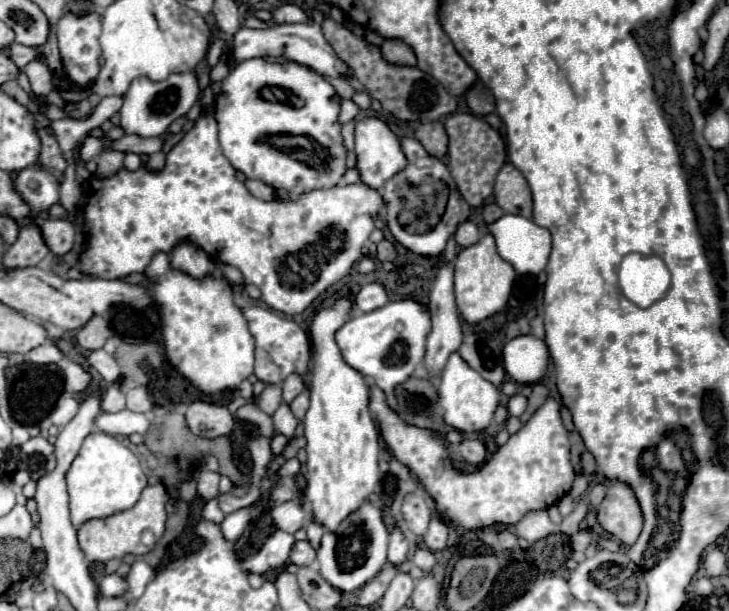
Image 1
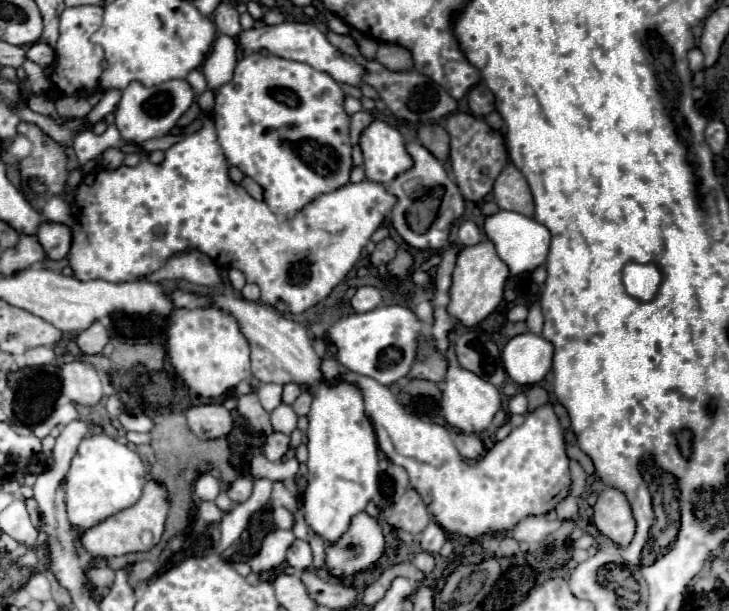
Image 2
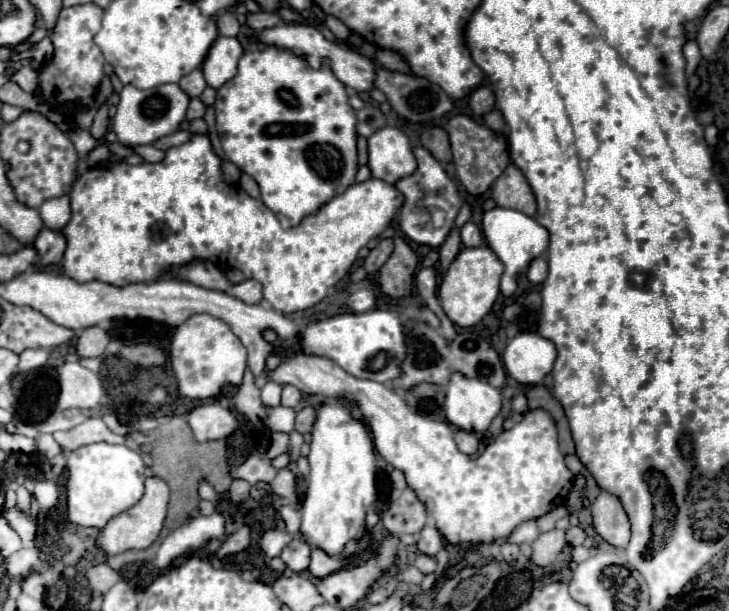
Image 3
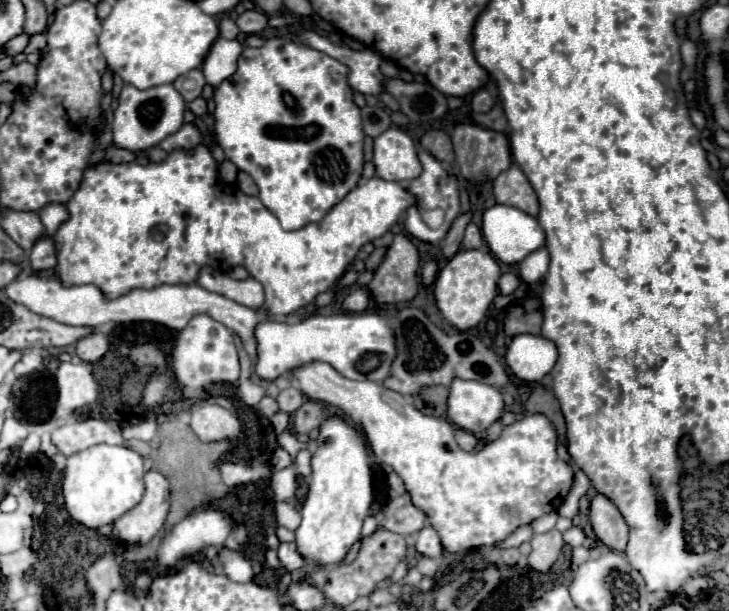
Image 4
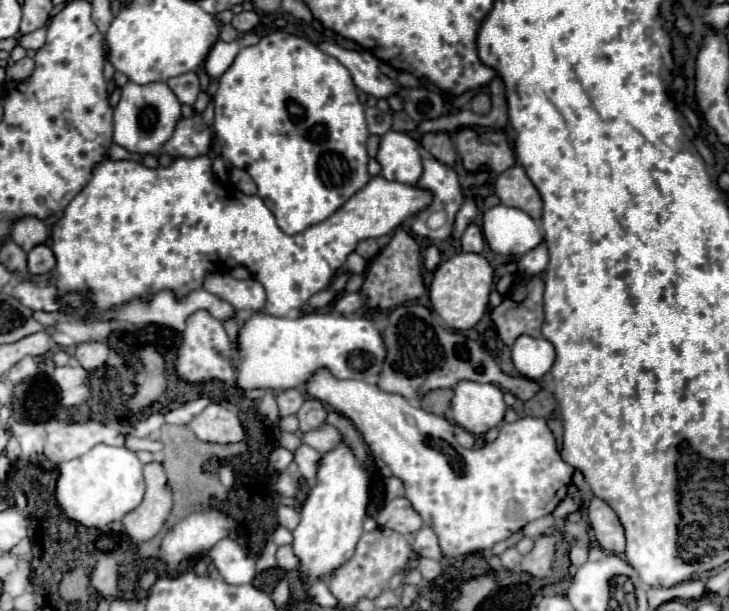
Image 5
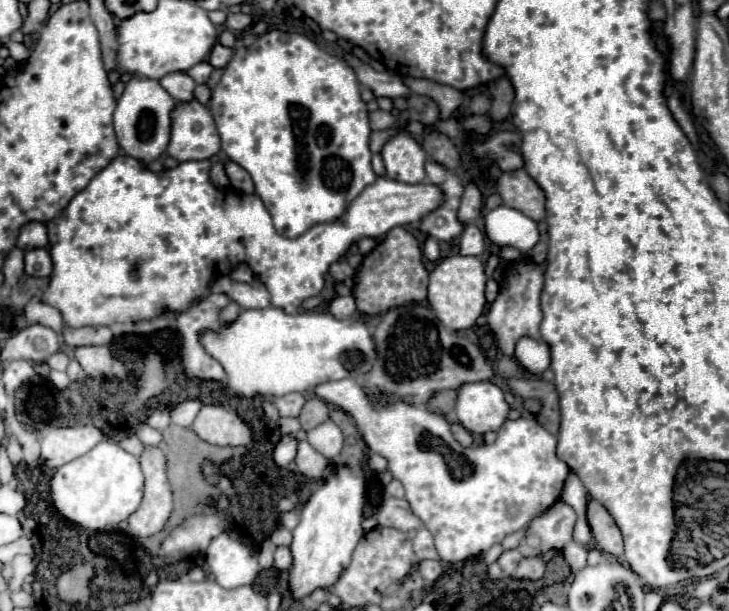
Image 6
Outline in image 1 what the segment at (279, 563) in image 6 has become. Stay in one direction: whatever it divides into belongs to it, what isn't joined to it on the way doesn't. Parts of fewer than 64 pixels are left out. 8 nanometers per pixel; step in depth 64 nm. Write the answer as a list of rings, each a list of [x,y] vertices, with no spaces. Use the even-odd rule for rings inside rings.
[[[294,542],[292,546],[292,552],[290,552],[290,560],[296,564],[296,566],[306,566],[306,564],[312,564],[316,560],[316,550],[312,548],[310,542]]]

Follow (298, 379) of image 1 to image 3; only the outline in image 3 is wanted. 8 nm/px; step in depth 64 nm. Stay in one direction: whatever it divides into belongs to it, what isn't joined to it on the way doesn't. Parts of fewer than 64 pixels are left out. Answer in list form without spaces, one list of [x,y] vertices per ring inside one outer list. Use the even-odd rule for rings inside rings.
[[[284,386],[282,390],[282,406],[288,406],[288,408],[294,408],[302,398],[302,392],[296,388],[296,386]]]

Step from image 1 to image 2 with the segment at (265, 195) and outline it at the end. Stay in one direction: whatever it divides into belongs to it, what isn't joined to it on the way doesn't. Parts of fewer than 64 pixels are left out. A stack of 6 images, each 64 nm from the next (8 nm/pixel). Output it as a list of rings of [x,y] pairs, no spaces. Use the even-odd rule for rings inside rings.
[[[244,178],[244,180],[242,180],[242,186],[246,188],[246,192],[248,192],[252,198],[264,200],[264,190],[262,190],[262,186],[256,184],[252,178]]]

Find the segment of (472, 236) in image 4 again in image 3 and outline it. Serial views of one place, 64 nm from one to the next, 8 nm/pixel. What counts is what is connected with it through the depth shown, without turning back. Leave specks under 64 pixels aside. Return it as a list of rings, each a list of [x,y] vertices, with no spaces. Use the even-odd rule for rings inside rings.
[[[466,222],[460,228],[460,238],[462,238],[462,246],[482,246],[484,244],[482,232],[474,222]]]

